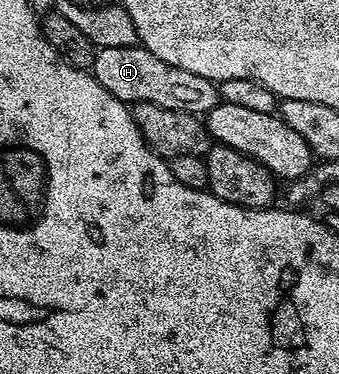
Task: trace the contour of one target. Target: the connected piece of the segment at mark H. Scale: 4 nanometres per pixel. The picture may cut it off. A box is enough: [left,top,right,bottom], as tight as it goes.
[90,43,221,115]

